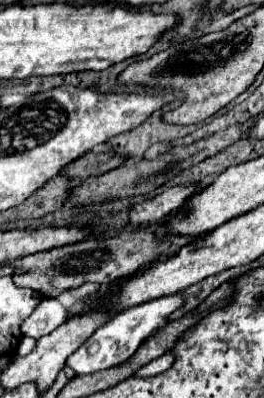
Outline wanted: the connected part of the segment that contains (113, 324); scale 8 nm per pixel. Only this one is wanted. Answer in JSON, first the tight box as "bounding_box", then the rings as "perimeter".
{"bounding_box":[67,295,181,375],"perimeter":[[[171,295],[171,297],[161,297],[161,299],[153,299],[141,305],[135,305],[127,311],[119,311],[113,319],[109,319],[109,323],[105,323],[103,327],[99,327],[69,359],[67,359],[67,367],[71,367],[75,371],[75,375],[89,375],[89,373],[97,373],[103,369],[111,369],[113,365],[125,363],[133,353],[135,347],[139,347],[139,343],[151,335],[153,331],[157,331],[159,327],[163,327],[163,323],[167,323],[169,313],[173,313],[179,305],[181,305],[181,297],[179,295]]]}

